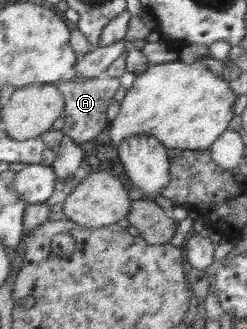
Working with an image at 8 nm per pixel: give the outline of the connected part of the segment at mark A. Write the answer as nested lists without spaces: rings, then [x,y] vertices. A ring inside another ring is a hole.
[[[100,75],[98,77],[73,77],[59,81],[58,90],[65,100],[64,112],[62,117],[65,123],[62,132],[65,137],[70,137],[75,143],[85,143],[95,139],[108,124],[106,111],[111,105],[113,95],[119,93],[122,85],[119,78],[111,78]]]

